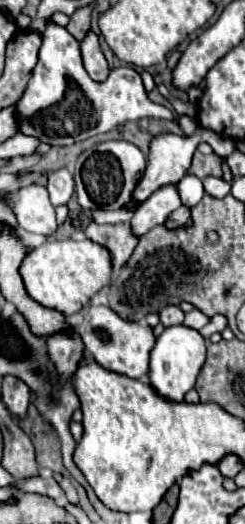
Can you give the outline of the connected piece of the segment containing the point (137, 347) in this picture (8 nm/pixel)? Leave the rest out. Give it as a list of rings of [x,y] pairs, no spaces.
[[[91,304],[89,308],[85,308],[77,330],[81,332],[85,348],[93,354],[95,362],[107,370],[137,378],[143,372],[143,364],[149,364],[149,352],[155,344],[153,330],[149,326],[121,320],[109,306]]]

